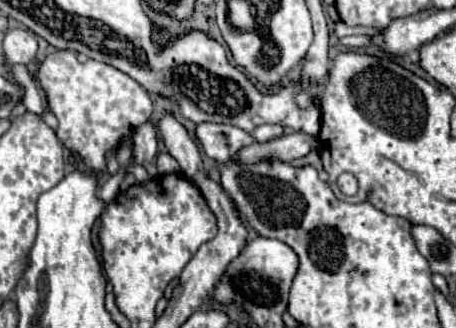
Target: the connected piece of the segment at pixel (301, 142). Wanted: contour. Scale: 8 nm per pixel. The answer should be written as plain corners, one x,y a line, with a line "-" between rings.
293,132
293,134
283,134
271,142
265,144
251,144
243,148
237,154
239,162
257,162
259,158
279,158
283,162
291,162
295,158
307,156
315,146
315,136
303,134
303,132

